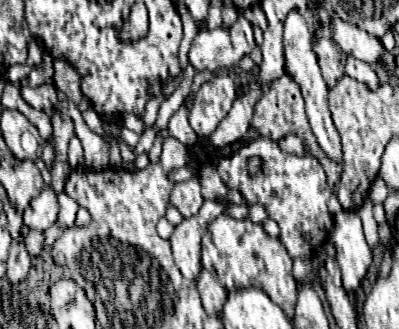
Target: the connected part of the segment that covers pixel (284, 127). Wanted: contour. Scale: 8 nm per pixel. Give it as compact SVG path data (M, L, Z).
M284 72L280 78L272 80L266 90L262 92L260 100L254 104L254 116L250 120L250 126L256 130L258 136L262 138L270 138L274 142L280 142L284 136L288 134L296 134L304 140L308 152L322 164L324 172L326 172L326 178L328 178L328 188L334 188L341 177L342 167L336 162L330 162L324 152L320 152L320 146L316 144L314 136L312 136L312 130L310 130L310 124L308 124L308 118L306 118L306 110L304 110L304 98L302 98L302 92L300 92L300 86L298 82L288 74Z

